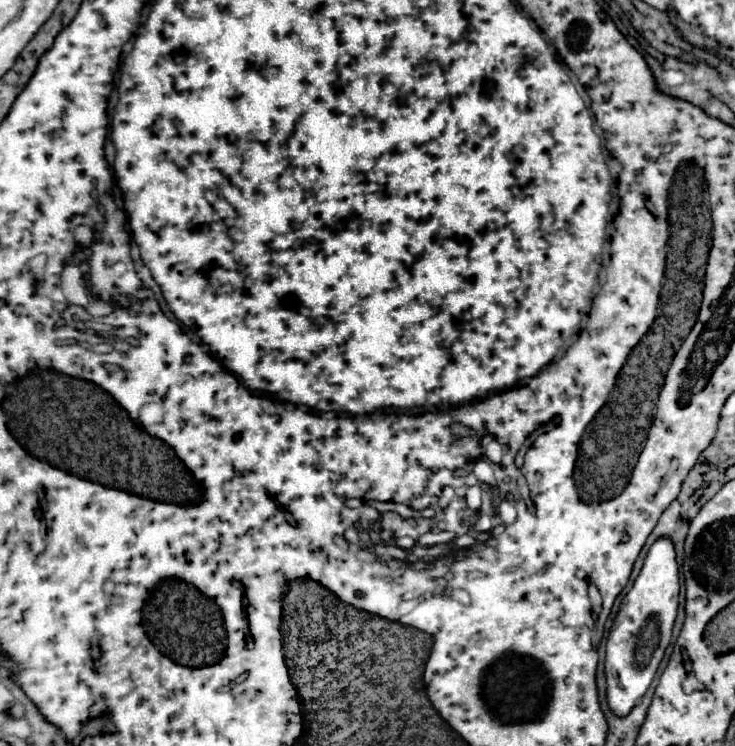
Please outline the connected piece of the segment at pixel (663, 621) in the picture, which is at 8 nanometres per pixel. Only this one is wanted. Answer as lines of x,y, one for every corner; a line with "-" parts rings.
660,536
650,546
644,566
634,580
632,590
624,596
620,612
608,634
604,670
608,680
608,704
616,716
626,716
648,690
672,638
678,594
680,578
676,566
676,548
670,536

